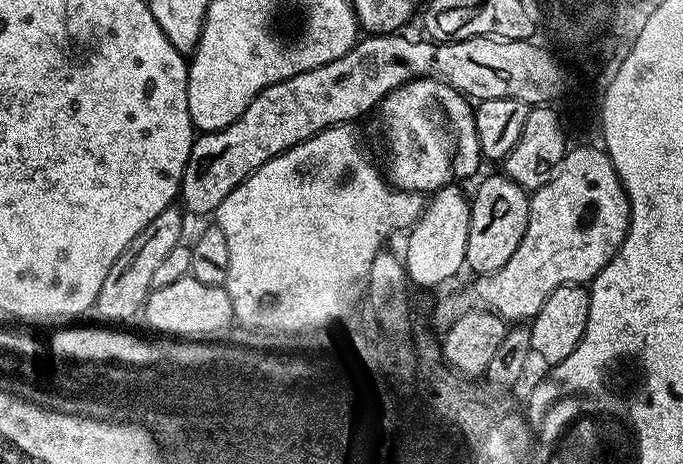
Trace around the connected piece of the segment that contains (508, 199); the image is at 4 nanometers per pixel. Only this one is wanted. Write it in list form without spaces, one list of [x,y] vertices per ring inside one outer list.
[[[497,174],[488,176],[476,188],[476,193],[471,193],[470,203],[470,234],[466,242],[465,265],[476,274],[491,274],[502,270],[514,250],[522,242],[522,234],[526,234],[526,222],[528,221],[529,193],[518,182],[514,182],[509,176]]]

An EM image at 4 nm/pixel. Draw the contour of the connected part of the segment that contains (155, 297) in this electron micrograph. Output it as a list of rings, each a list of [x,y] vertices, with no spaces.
[[[191,274],[178,278],[170,286],[153,288],[144,301],[142,320],[145,320],[154,333],[163,334],[171,338],[187,338],[191,332],[206,332],[224,326],[229,322],[230,310],[233,303],[227,289],[221,286],[212,286],[200,282]]]

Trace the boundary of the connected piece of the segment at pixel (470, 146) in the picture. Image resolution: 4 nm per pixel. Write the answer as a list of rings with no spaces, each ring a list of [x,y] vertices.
[[[413,78],[384,97],[378,105],[379,112],[384,136],[388,139],[386,179],[393,189],[431,194],[445,187],[451,181],[448,180],[451,176],[472,176],[479,170],[480,164],[482,165],[473,105],[443,80]]]

